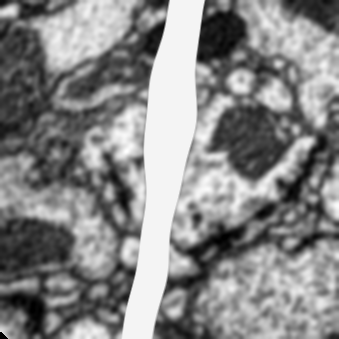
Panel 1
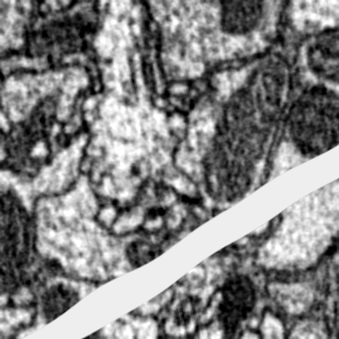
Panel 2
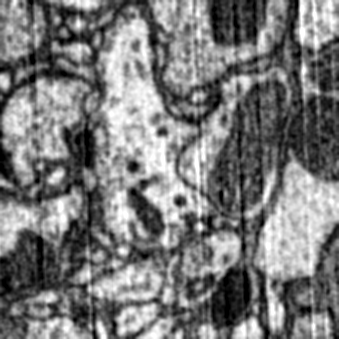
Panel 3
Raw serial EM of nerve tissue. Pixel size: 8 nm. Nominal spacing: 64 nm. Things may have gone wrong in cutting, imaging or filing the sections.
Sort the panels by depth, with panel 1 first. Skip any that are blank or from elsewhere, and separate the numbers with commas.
1, 3, 2

